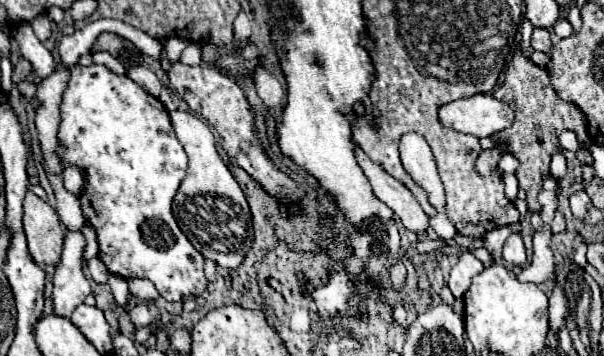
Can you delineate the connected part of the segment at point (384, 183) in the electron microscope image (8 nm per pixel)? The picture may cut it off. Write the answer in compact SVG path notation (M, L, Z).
M356 146L356 158L368 182L372 184L372 190L378 196L378 200L384 202L388 208L392 208L394 214L402 220L402 224L410 232L426 234L430 228L430 218L414 200L412 192L408 188L402 188L402 184L398 184L398 180L394 180L392 176L386 176L386 172L382 172L382 168L378 168L378 164L374 164L358 146Z

